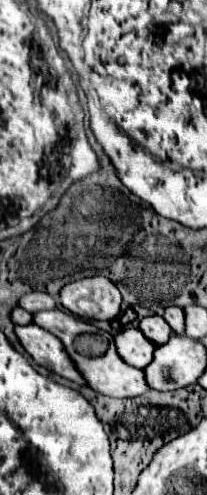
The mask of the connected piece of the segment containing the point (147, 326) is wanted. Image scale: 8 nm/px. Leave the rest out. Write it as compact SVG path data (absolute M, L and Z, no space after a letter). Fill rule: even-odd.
M152 315L152 317L144 317L138 325L138 329L144 333L144 337L148 341L152 341L154 345L162 345L170 339L170 327L166 325L166 321L162 321L160 315Z

